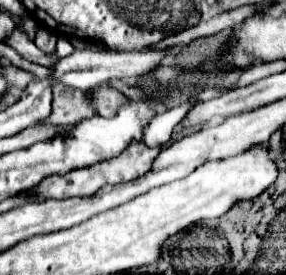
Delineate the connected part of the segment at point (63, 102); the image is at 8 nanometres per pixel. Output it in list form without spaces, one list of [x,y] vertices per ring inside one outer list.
[[[55,84],[53,87],[52,115],[48,123],[78,123],[86,117],[94,117],[94,107],[88,103],[90,91],[66,89],[66,85]]]

